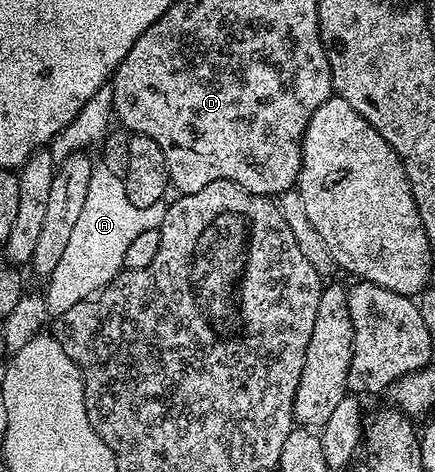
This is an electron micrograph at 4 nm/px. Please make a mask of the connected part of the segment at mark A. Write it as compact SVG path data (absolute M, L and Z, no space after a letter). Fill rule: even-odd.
M96 165L89 176L89 192L85 195L81 216L69 235L69 245L65 247L61 260L57 260L57 268L53 268L51 277L45 282L48 315L69 312L73 304L81 304L81 300L90 298L109 285L123 270L129 243L141 236L141 232L158 230L167 207L168 203L161 201L149 208L137 208L125 192L123 179L113 176L109 168Z

